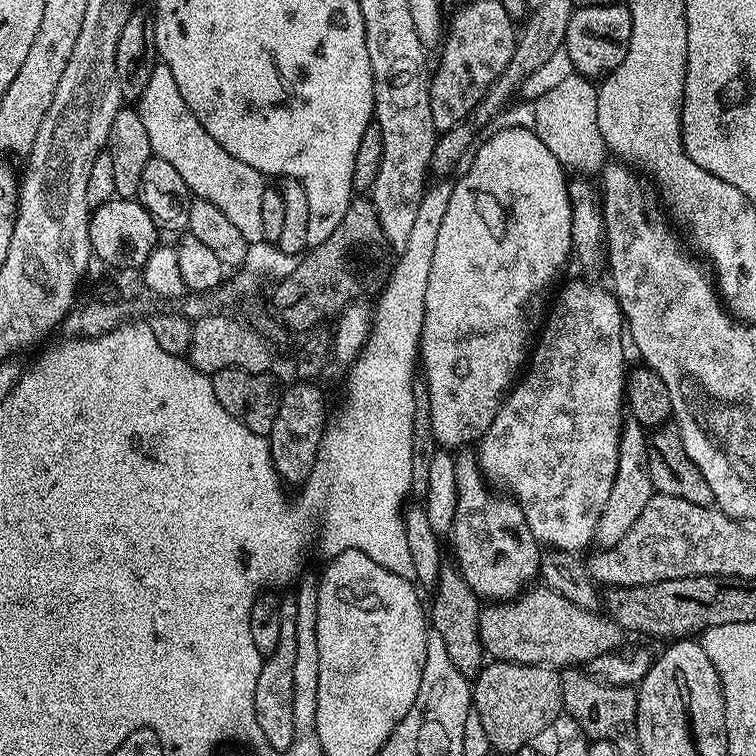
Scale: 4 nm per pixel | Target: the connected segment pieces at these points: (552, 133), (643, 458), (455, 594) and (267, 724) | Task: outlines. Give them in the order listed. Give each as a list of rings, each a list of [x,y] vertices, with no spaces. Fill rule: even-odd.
[[[579,73],[560,79],[548,90],[533,101],[534,127],[533,131],[542,139],[561,165],[569,171],[582,176],[597,175],[607,163],[608,151],[601,131],[598,129],[597,118],[597,85],[589,78]]]
[[[625,419],[620,425],[620,441],[618,442],[618,470],[614,474],[614,486],[610,486],[610,498],[606,498],[606,506],[602,506],[602,518],[598,518],[598,526],[592,535],[592,544],[597,549],[609,548],[618,542],[634,526],[638,514],[646,510],[646,502],[654,495],[650,482],[650,462],[648,461],[649,433],[637,420]]]
[[[441,567],[440,576],[434,585],[436,593],[430,604],[430,624],[435,631],[440,632],[442,641],[446,642],[446,651],[450,654],[450,662],[458,666],[463,676],[474,678],[486,663],[486,653],[478,638],[478,618],[482,601],[466,586],[466,578],[462,578],[459,567]]]
[[[288,594],[281,599],[280,613],[282,630],[278,633],[278,646],[274,646],[272,653],[264,657],[258,686],[254,686],[254,714],[258,718],[258,726],[262,726],[266,742],[283,754],[294,738],[294,614],[298,614],[295,595]]]

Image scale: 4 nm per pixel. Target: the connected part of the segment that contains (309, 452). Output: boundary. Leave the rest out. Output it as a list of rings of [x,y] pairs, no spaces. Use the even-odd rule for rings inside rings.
[[[300,382],[285,387],[280,393],[278,415],[274,417],[274,426],[266,437],[268,449],[272,455],[272,464],[276,467],[281,481],[288,480],[295,486],[303,485],[314,470],[320,443],[324,437],[324,392],[316,382]]]

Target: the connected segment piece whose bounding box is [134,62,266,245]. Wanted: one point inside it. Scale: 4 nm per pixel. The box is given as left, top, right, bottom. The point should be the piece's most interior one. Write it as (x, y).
(212, 175)

